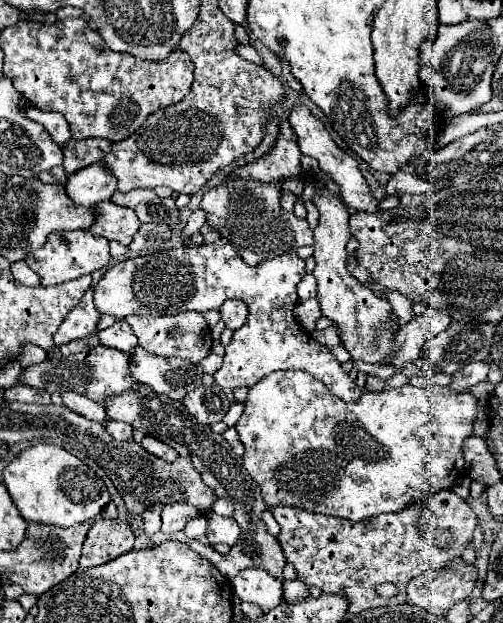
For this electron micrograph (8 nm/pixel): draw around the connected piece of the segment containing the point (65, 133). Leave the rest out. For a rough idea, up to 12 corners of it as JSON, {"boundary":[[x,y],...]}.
{"boundary":[[24,108],[26,118],[40,122],[58,146],[70,138],[68,122],[58,112]]}

